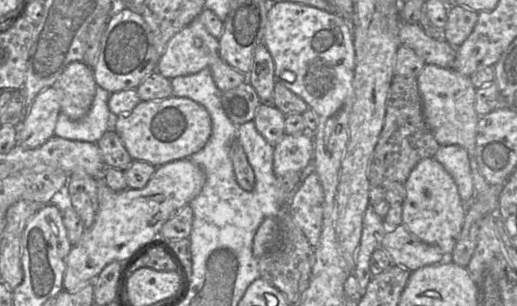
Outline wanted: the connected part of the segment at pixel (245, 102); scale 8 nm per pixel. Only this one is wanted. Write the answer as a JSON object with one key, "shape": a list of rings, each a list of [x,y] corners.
{"shape":[[[243,82],[235,88],[222,92],[222,107],[236,126],[254,119],[255,111],[261,100],[249,82]]]}

